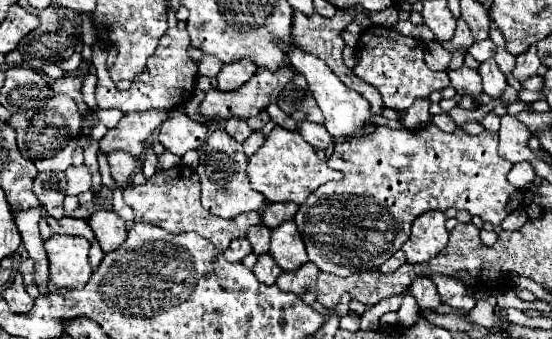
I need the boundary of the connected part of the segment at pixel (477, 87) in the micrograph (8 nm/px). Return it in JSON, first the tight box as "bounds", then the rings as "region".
{"bounds":[449,67,483,97],"region":[[[461,67],[457,71],[449,71],[449,79],[451,79],[451,85],[457,89],[457,93],[479,97],[479,93],[483,91],[477,69]]]}

